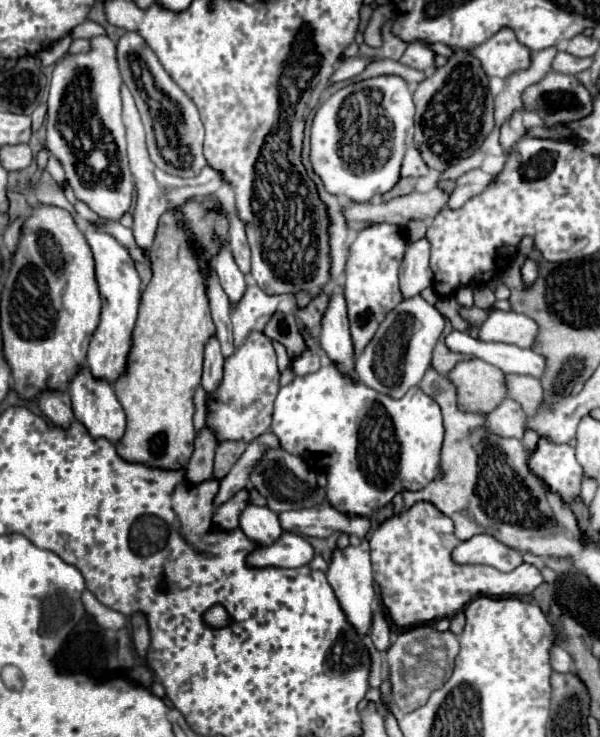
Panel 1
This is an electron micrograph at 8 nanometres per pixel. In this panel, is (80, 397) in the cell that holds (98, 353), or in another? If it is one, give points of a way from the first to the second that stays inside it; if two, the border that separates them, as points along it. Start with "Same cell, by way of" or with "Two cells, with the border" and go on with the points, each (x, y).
Two cells, with the border (86, 363), (88, 363), (89, 368), (91, 369), (91, 372), (93, 373), (93, 376), (95, 376), (95, 378), (106, 378), (110, 383), (112, 383)

